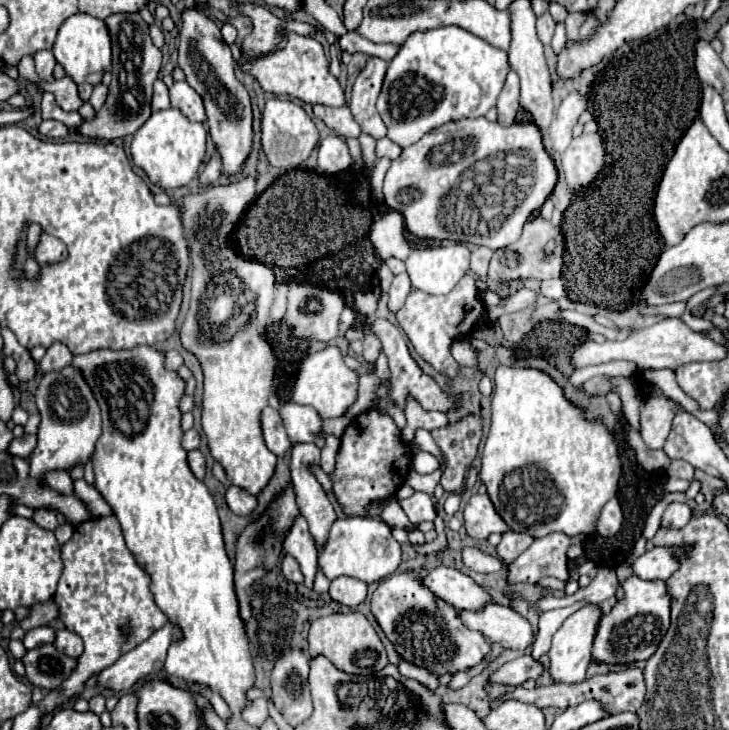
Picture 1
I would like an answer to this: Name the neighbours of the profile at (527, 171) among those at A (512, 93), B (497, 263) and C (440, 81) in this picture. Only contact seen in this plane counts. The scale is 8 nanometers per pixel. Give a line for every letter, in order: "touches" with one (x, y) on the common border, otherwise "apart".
A: touches (505, 125)
B: touches (520, 234)
C: touches (441, 125)

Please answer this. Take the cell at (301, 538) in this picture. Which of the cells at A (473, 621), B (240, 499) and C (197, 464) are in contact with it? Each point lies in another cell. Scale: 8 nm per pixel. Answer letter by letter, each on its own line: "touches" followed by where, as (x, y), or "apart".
A: apart
B: apart
C: apart

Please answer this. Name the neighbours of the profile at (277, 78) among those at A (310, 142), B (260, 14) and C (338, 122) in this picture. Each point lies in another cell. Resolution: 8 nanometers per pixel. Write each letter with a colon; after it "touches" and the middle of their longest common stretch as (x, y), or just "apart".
A: touches (282, 96)
B: touches (278, 47)
C: touches (329, 105)

